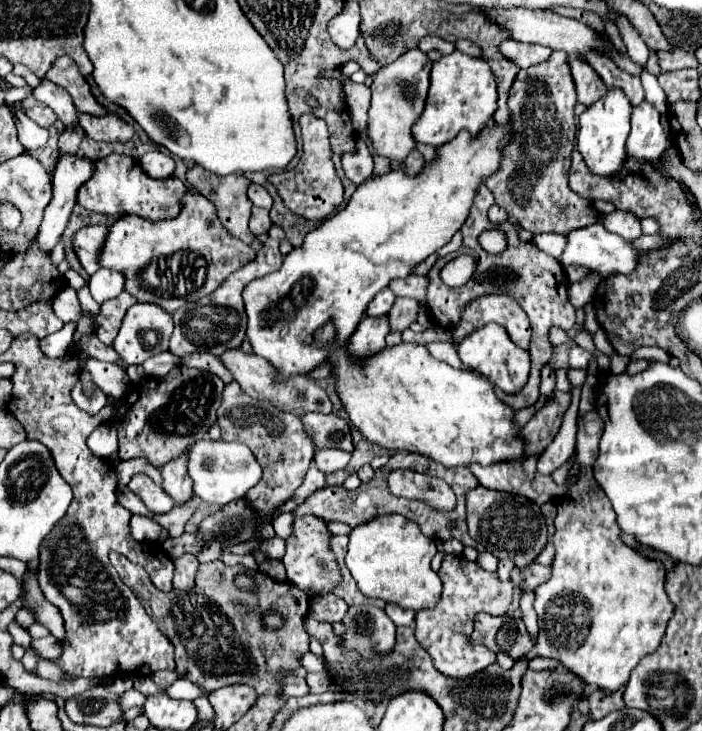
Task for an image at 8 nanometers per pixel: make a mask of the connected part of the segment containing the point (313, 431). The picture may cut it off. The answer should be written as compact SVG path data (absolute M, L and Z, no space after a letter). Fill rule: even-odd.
M308 412L300 416L306 434L312 438L312 444L316 450L322 448L340 448L344 452L352 452L352 438L350 438L350 426L334 416L334 414L318 414Z

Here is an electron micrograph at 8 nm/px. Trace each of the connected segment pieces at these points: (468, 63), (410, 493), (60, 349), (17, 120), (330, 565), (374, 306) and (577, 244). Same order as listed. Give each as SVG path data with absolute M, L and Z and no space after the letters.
M456 50L454 54L442 56L432 66L426 108L420 114L418 122L412 126L414 140L442 146L456 138L456 134L464 128L472 134L478 134L480 128L484 128L484 124L492 118L496 108L496 80L488 62L470 58L468 54Z
M408 468L390 472L388 490L400 498L422 500L436 512L452 512L456 508L456 494L444 480Z
M70 322L70 324L66 324L60 332L52 334L52 336L48 336L48 338L42 338L42 340L40 340L40 348L44 350L44 354L50 356L50 358L66 356L66 354L72 350L74 328L76 328L76 324Z
M12 108L12 114L14 114L14 124L18 128L18 136L24 148L40 148L48 142L48 130L32 122L32 118L28 118L24 110Z
M304 516L294 520L292 536L286 538L286 554L282 562L286 566L288 580L296 582L298 588L310 594L328 594L336 584L340 584L340 570L330 550L330 536L332 534L328 532L324 520L316 516Z
M384 288L380 294L376 294L376 298L372 298L372 302L368 304L368 310L366 314L368 316L382 316L382 314L388 314L392 304L394 304L396 296L392 294L390 288Z
M592 224L592 226L586 226L584 230L574 230L574 232L568 232L568 244L562 252L562 264L564 266L570 266L570 264L580 264L580 266L586 266L590 270L596 270L602 278L608 278L612 274L632 274L640 262L640 258L644 256L642 250L636 250L632 246L632 242L608 232L602 224Z

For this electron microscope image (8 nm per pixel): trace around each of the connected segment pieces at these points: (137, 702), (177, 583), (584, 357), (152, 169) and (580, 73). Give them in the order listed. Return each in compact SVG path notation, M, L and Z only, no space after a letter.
M128 690L128 692L124 692L122 694L122 698L120 698L120 708L132 708L132 706L142 706L146 702L146 696L142 694L142 692L138 692L138 690Z
M184 554L182 558L174 560L176 572L174 572L173 588L176 590L188 590L194 586L194 576L198 568L198 560L192 554Z
M574 344L570 348L570 368L588 368L588 362L590 362L590 352Z
M152 150L152 152L144 154L140 158L140 166L144 168L144 172L148 176L152 176L154 179L163 180L174 174L174 158L160 150Z
M570 58L570 68L572 68L572 78L576 82L576 92L578 92L578 102L592 106L600 98L606 96L606 86L602 84L600 76L594 74L594 70L582 62L580 58Z

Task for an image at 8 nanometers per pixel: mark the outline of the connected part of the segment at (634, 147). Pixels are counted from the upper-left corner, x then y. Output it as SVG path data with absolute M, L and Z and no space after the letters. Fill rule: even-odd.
M642 102L632 112L632 130L626 140L626 156L632 160L654 162L668 148L668 132L660 126L660 114Z

